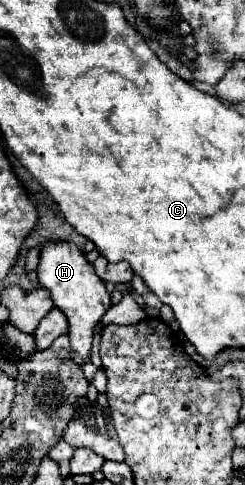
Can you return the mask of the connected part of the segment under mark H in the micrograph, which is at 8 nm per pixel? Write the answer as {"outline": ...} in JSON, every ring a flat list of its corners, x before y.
{"outline":[[44,240,40,248,40,262,38,262,36,274,38,274,40,286,50,290,54,306,60,308,68,318,68,336,70,336,74,362,78,364,88,362,94,326,110,308,110,294,106,290,106,284,96,276,84,252,74,242,66,242,66,240,56,240,56,242]]}

